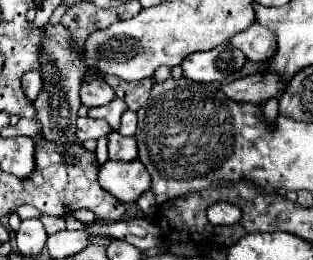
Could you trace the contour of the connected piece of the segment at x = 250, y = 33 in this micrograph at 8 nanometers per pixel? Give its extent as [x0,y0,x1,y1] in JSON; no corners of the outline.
[229,22,277,62]

